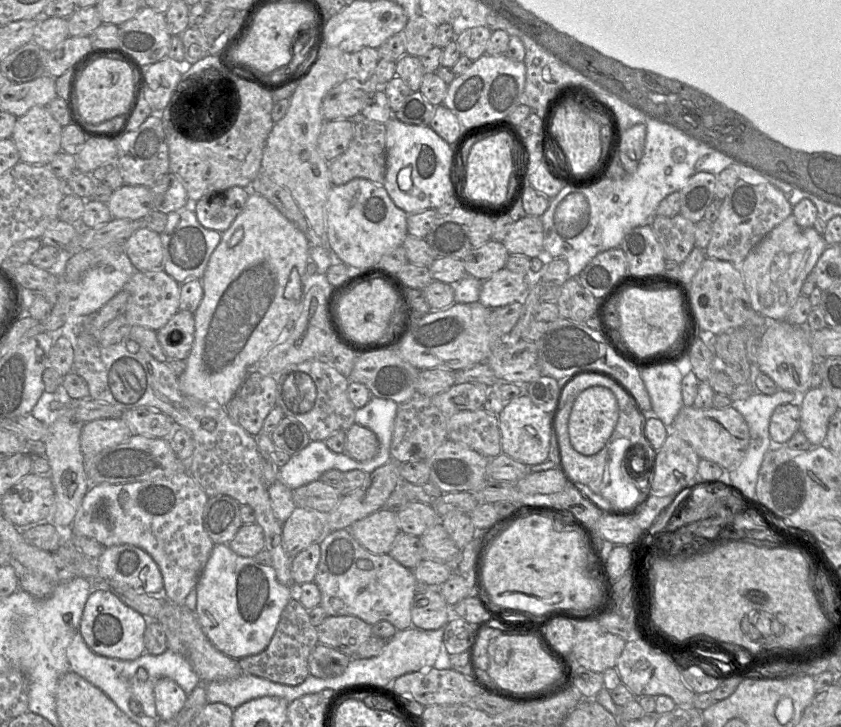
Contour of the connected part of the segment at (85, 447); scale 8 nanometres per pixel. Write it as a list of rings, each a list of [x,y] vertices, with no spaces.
[[[102,418],[86,422],[80,433],[80,447],[84,456],[115,446],[131,436],[131,431],[121,418]]]

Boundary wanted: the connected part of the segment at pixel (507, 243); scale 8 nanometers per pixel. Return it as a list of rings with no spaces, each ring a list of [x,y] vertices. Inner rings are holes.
[[[526,215],[514,222],[502,243],[510,255],[522,254],[529,258],[544,256],[541,217]]]

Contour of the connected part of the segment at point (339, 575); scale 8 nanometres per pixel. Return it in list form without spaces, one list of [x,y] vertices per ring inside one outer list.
[[[348,528],[325,534],[320,541],[321,555],[314,582],[321,593],[320,606],[328,616],[356,616],[369,625],[380,621],[390,622],[397,630],[411,628],[411,604],[417,580],[413,571],[402,566],[389,554],[373,554],[360,545]]]

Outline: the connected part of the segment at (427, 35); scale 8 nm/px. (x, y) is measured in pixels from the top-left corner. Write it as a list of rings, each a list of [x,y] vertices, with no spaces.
[[[422,15],[409,20],[403,29],[406,37],[406,54],[420,57],[432,49],[437,27]]]

